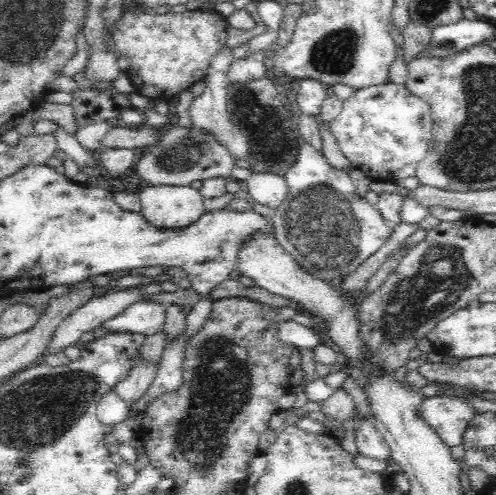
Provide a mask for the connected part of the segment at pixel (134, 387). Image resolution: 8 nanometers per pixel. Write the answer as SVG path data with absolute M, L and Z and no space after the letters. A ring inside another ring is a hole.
M139 362L134 368L132 368L128 378L120 381L114 387L113 392L117 394L117 397L132 408L140 398L150 389L150 384L154 380L156 372L156 366L153 364L143 364Z

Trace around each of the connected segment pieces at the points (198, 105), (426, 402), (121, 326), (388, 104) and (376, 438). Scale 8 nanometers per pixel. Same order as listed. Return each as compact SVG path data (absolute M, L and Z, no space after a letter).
M228 47L222 48L222 50L212 58L212 64L210 64L210 68L208 68L208 72L206 72L205 75L206 86L202 94L192 100L192 104L189 108L189 116L193 122L192 126L196 127L199 133L214 138L214 141L224 147L230 156L244 160L248 158L248 153L250 153L250 151L248 151L249 139L244 136L230 120L227 109L228 84L226 74L234 61L235 58L232 55L232 50Z
M450 396L425 397L417 406L416 419L420 419L449 447L460 445L468 420L472 420L474 407L466 400Z
M134 301L120 314L104 322L101 328L130 332L147 336L158 334L163 329L166 309L159 302Z
M382 83L355 91L344 100L340 116L330 124L330 132L340 151L372 181L395 183L416 176L420 160L432 141L431 108L419 96L414 96L404 84Z
M356 417L346 425L348 428L356 431L355 444L359 454L369 456L370 458L374 458L374 460L382 460L382 462L385 460L391 463L390 449L382 438L382 435L376 430L370 417L360 419Z

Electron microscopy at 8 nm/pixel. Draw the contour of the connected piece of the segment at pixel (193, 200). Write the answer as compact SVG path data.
M150 186L136 194L141 203L140 215L153 228L161 231L182 231L192 227L206 213L199 191L187 186Z

